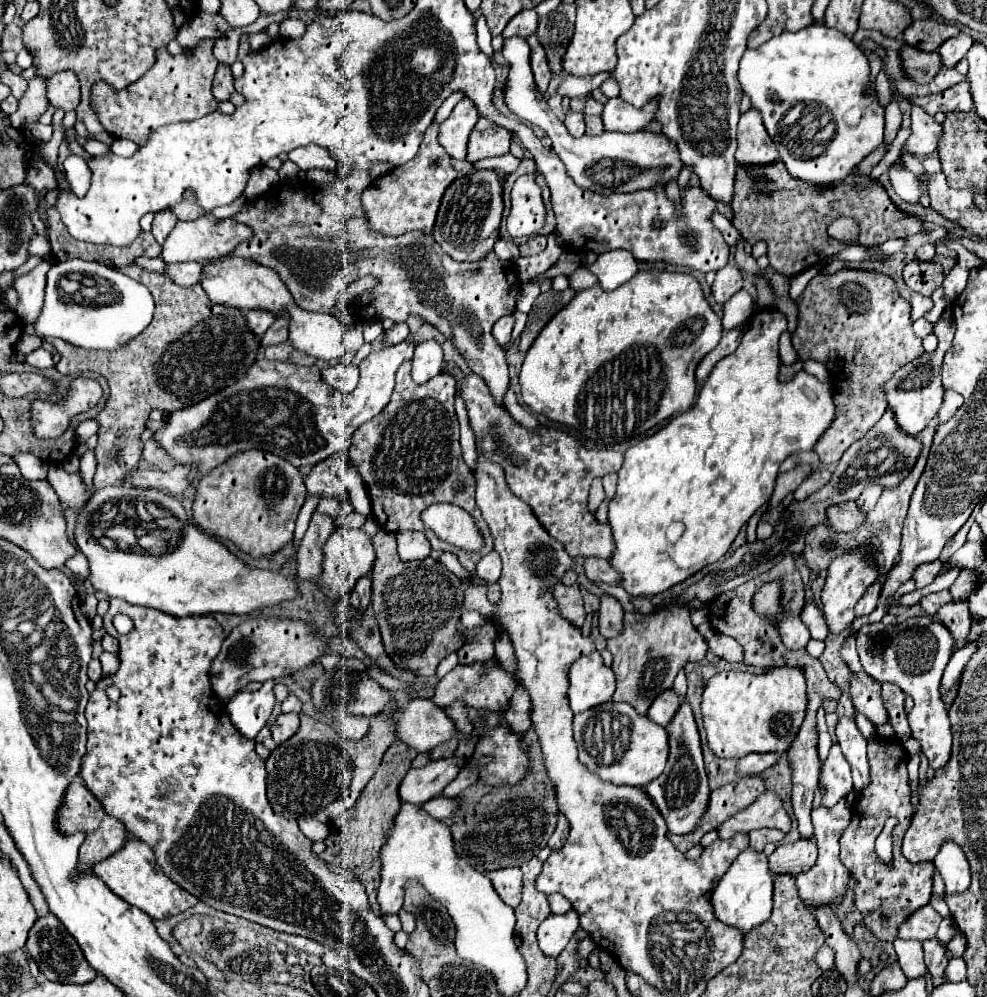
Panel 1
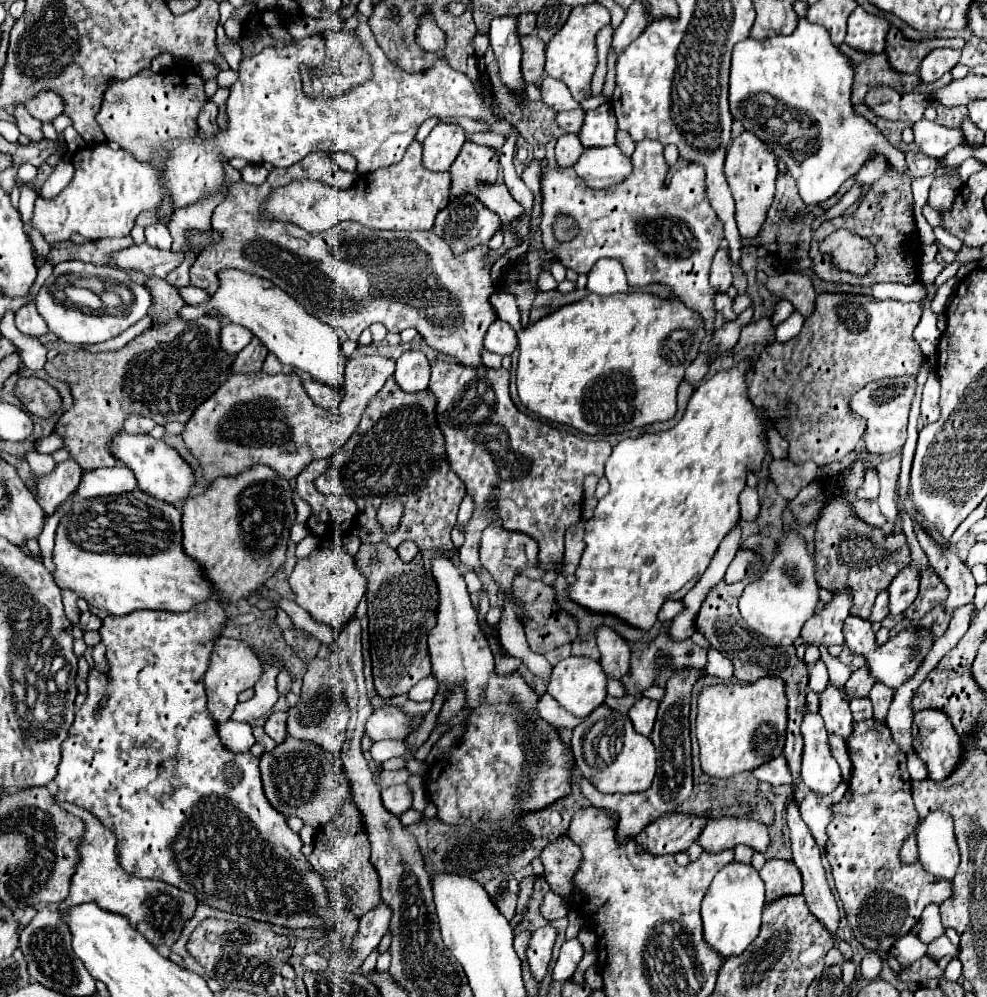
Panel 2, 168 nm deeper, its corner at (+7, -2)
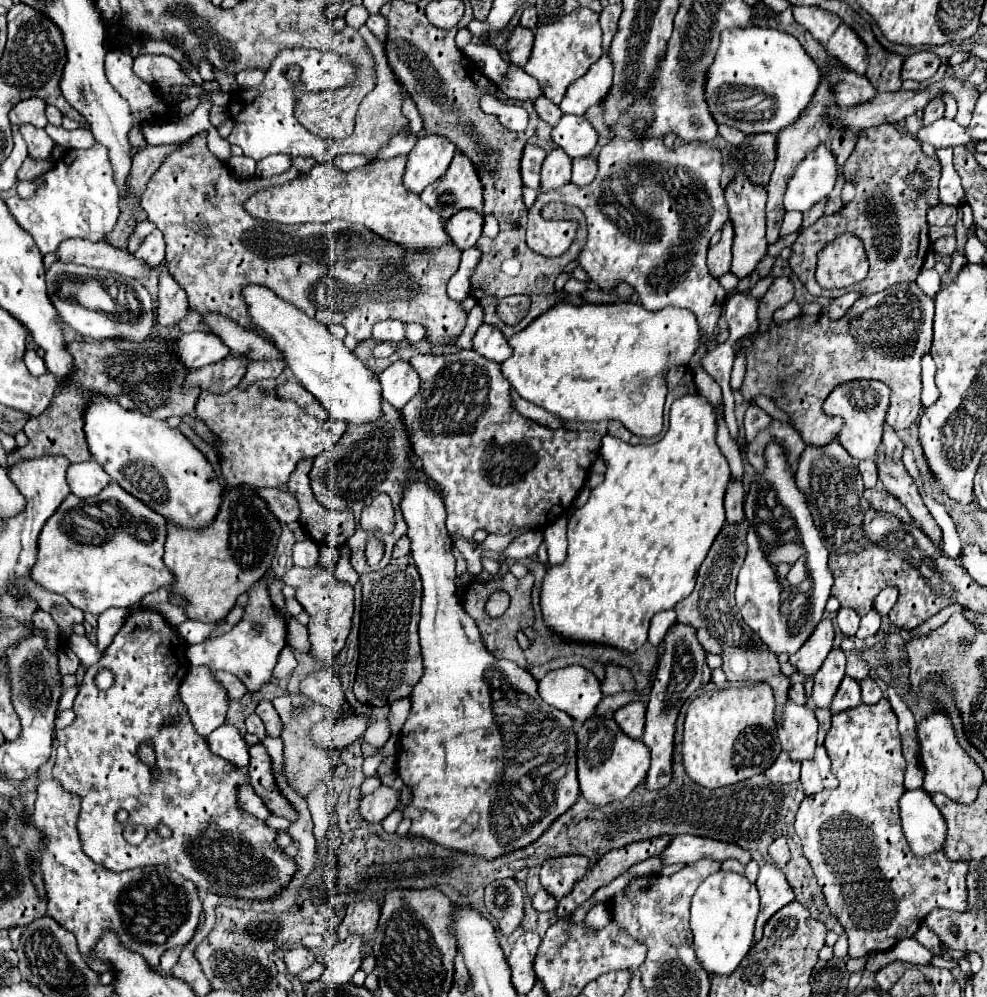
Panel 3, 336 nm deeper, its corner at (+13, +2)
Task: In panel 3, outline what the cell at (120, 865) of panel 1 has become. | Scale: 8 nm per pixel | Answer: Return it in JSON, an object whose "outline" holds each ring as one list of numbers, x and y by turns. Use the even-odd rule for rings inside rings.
{"outline":[[45,780,37,786,37,806,33,818,37,828,45,832,47,842,41,858,43,882,49,896,47,914,75,934,85,962,95,972,107,972,105,964,89,960,91,946,105,928,115,930,121,942,135,952,141,952,153,968,159,966,159,958,165,950,183,946,191,940,201,914,201,902,195,894,193,882,177,876,175,872,169,872,165,866,149,866,115,874,95,864,83,852,77,832,79,800,69,792,61,792,61,784,57,784,55,780]]}

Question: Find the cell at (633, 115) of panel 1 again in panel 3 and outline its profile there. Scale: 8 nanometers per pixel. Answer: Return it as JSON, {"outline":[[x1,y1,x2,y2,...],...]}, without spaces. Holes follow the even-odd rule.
{"outline":[[565,114,561,122,553,128,551,136,555,144,563,148,571,158,591,154,599,140,597,130,591,126,591,122,583,114,581,116]]}

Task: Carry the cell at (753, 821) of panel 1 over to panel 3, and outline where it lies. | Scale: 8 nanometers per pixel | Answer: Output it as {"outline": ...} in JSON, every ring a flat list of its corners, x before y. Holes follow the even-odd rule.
{"outline":[[695,834,675,836,669,848,665,848,663,852,663,864,673,864,673,862,691,864,701,858,713,858,719,862,723,862,725,858,735,858,741,864,747,864,751,860,751,852,733,842,721,842]]}

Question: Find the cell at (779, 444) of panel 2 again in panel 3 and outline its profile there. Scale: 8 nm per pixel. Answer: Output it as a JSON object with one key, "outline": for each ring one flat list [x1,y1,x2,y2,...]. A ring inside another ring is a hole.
{"outline":[[749,406,747,408,747,412,745,412,745,432,747,432,747,442,751,442,751,440,755,440,755,436,761,432,761,430,765,430,769,424,773,422,773,418,765,412,765,410,761,410,759,406]]}

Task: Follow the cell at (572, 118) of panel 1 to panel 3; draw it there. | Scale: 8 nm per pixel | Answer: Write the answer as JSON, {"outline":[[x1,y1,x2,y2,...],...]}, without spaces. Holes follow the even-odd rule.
{"outline":[[555,148,547,154,541,172,541,192,555,190,571,180,571,158,563,148]]}

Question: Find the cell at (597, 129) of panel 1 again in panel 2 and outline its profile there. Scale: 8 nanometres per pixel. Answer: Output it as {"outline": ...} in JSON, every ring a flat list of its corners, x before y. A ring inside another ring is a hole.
{"outline":[[577,108,577,110,571,110,571,112,557,112,557,116,555,116,555,120,557,120,557,124,559,124,559,128,561,130,565,130,565,132,579,132,579,128,581,128,581,124,583,124,583,110,581,108]]}

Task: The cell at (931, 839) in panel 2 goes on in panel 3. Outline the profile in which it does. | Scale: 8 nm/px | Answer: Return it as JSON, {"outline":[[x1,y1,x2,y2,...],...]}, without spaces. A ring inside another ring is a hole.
{"outline":[[923,788,905,790,899,800,899,808,903,832,913,854,917,858,925,858,933,852,943,852,947,824,929,794]]}

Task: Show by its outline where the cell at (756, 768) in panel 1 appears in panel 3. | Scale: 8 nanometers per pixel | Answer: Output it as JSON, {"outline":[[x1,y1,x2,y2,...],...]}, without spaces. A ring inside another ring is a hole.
{"outline":[[781,752,777,756,777,760,765,770,765,778,773,784,789,784,789,782,799,780,799,770,801,770,801,764,791,762,789,756,785,756,785,752]]}

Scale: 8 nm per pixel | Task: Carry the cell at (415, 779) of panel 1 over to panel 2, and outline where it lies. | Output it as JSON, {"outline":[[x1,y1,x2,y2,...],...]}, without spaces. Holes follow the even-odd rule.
{"outline":[[401,784,401,786,391,786,391,788,383,788,381,790,381,800,383,800,383,806,393,812,395,816,401,816,403,812,407,812,411,808,411,802,413,802,413,796,411,796,411,790,407,784]]}

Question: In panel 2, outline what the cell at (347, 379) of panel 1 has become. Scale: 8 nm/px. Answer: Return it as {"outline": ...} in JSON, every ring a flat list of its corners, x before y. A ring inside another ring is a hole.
{"outline":[[311,378,303,382,303,388,307,390,307,396,311,396,317,406,327,408,329,412,339,406,341,396,343,396,339,390,335,390,335,388,331,388,331,386,323,386,323,384,319,384,319,382,311,380]]}

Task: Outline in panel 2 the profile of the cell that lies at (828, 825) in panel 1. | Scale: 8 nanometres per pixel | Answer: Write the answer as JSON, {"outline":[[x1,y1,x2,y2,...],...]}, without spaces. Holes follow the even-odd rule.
{"outline":[[843,780,843,782,839,784,839,788,835,788,831,794,819,796,817,792,811,792,811,794,807,794,805,800,799,804,801,818,803,818,803,822,809,826,809,830,811,830,811,834,813,834,817,846,821,846,821,848,825,848,825,844,827,844,825,828,827,828,827,824,831,822,831,816,833,816,833,812,829,812,829,808,831,808,831,804,835,804,835,802,839,802,839,800,843,798,845,790,847,790,847,782]]}

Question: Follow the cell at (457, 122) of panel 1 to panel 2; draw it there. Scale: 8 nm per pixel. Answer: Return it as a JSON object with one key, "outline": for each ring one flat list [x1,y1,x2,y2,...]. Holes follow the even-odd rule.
{"outline":[[437,124,423,142,423,166,431,172,447,172,465,140,461,126]]}

